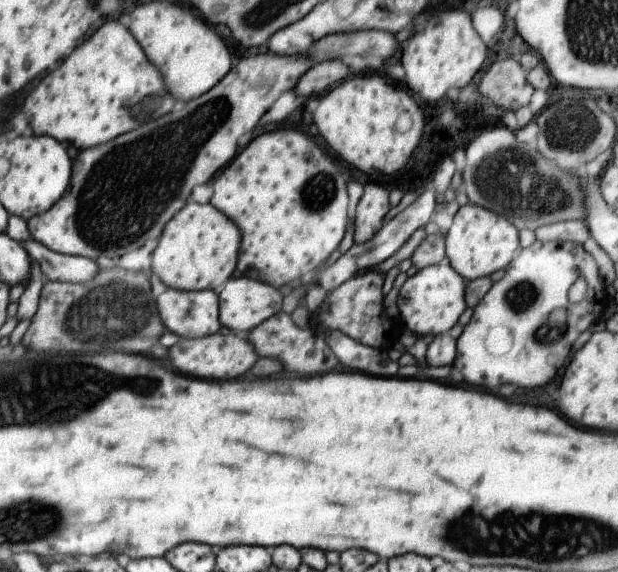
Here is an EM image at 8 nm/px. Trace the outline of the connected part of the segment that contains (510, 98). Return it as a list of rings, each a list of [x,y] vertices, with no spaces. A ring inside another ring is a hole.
[[[511,58],[495,61],[483,72],[477,91],[495,107],[501,107],[505,112],[515,111],[529,103],[529,97],[533,93],[525,76],[526,70],[520,61]]]

